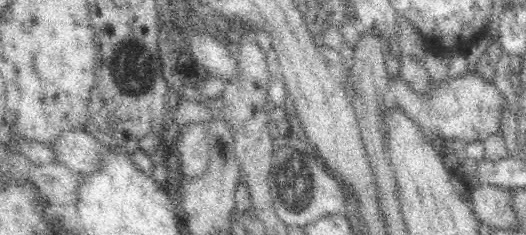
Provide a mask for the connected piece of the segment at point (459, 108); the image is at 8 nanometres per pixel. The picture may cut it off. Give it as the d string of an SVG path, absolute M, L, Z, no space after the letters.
M397 72L388 77L386 87L394 104L413 119L428 137L435 137L438 141L443 137L452 138L467 144L501 133L500 109L506 105L506 100L493 82L477 73L458 75L450 80L430 79L428 89L416 91Z

